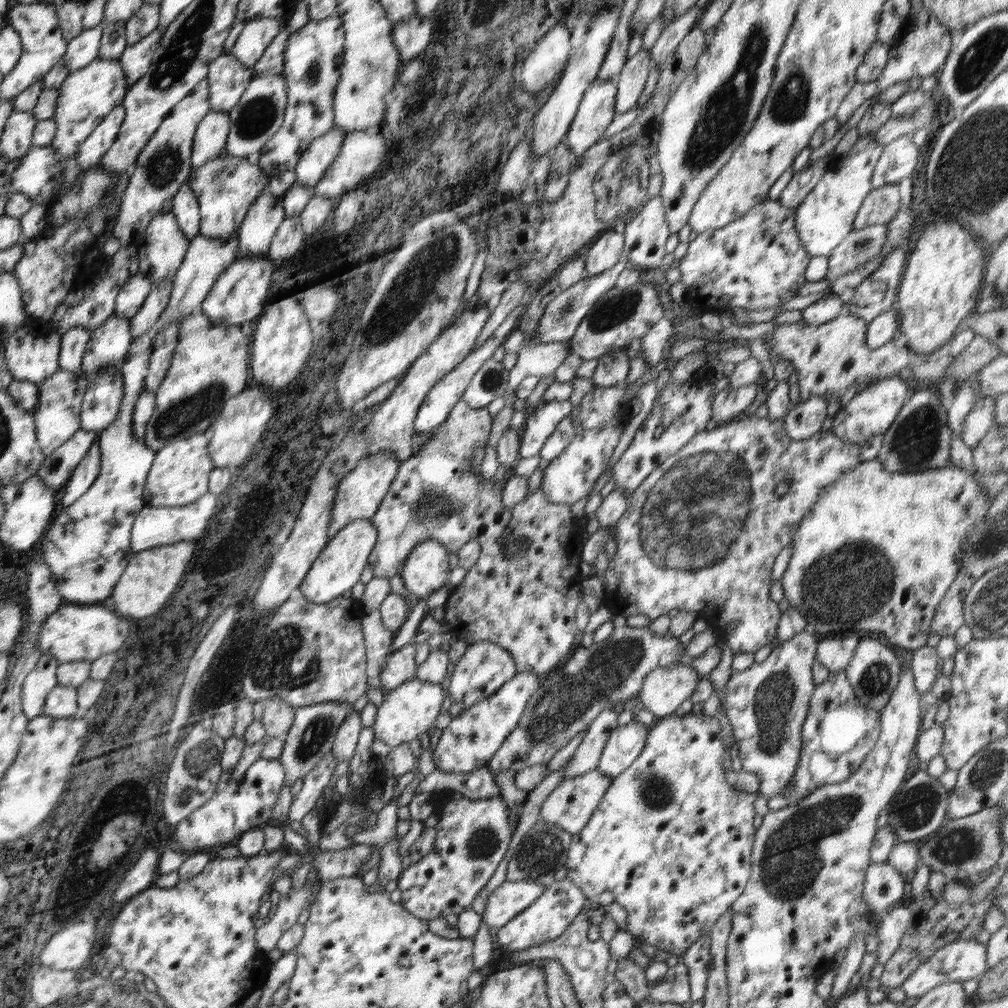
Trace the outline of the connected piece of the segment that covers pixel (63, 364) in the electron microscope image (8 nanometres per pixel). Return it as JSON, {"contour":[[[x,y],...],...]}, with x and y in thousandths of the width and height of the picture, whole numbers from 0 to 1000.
{"contour":[[[73,324],[62,332],[62,344],[59,349],[59,366],[78,368],[86,347],[91,327],[86,324]]]}

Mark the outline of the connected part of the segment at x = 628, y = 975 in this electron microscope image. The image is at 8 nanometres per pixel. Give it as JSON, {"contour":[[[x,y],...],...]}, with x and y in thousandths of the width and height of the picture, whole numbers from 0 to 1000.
{"contour":[[[625,950],[615,951],[613,960],[607,972],[619,977],[619,985],[623,987],[631,996],[638,994],[644,989],[644,980],[641,972],[640,962],[635,957],[629,955]]]}

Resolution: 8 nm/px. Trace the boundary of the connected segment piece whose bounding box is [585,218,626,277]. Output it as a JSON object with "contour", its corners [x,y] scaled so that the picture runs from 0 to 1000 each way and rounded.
{"contour":[[[621,216],[615,217],[607,228],[599,230],[582,246],[580,268],[589,274],[607,266],[618,251]]]}

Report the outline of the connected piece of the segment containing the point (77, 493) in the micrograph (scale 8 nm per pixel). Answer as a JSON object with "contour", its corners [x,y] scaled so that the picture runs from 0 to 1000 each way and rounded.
{"contour":[[[95,437],[90,447],[82,452],[81,458],[74,464],[74,468],[63,484],[63,492],[60,496],[61,505],[75,498],[94,478],[101,463],[101,446]]]}

